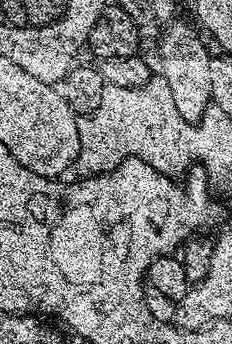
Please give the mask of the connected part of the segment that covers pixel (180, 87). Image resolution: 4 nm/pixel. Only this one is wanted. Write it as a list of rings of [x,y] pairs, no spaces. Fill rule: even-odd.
[[[173,18],[169,24],[160,29],[157,55],[161,58],[159,69],[160,79],[171,86],[171,98],[175,98],[175,110],[185,120],[198,121],[209,108],[213,95],[211,94],[211,55],[210,49],[205,49],[201,41],[202,33],[196,27],[192,28],[185,20]]]

